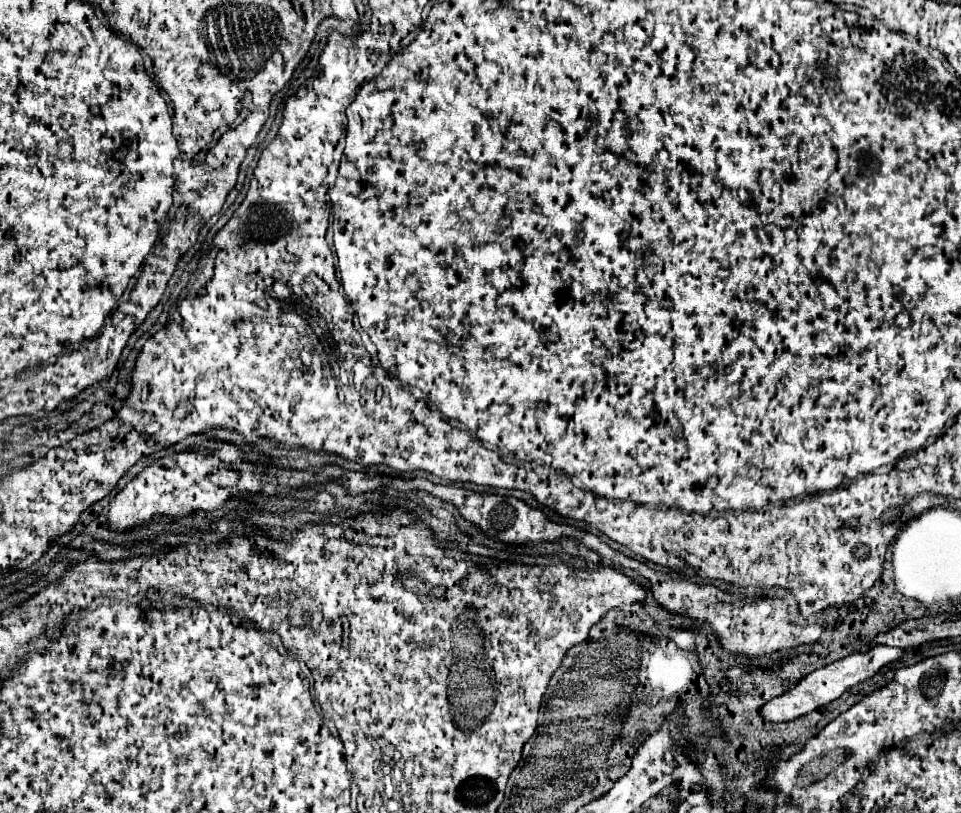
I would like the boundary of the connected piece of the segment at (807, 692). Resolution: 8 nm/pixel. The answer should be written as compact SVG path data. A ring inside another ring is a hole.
M878 644L866 652L856 652L856 654L850 654L838 662L832 662L824 668L818 668L814 672L810 672L808 676L804 676L790 692L778 696L778 698L772 698L768 704L764 704L764 708L760 710L762 716L770 722L790 722L798 716L804 716L820 706L826 706L830 704L832 700L840 698L846 690L850 690L852 686L860 684L860 682L866 682L870 680L882 666L886 664L892 664L896 660L900 660L908 650L906 648L890 648L890 646L884 646L884 644Z

